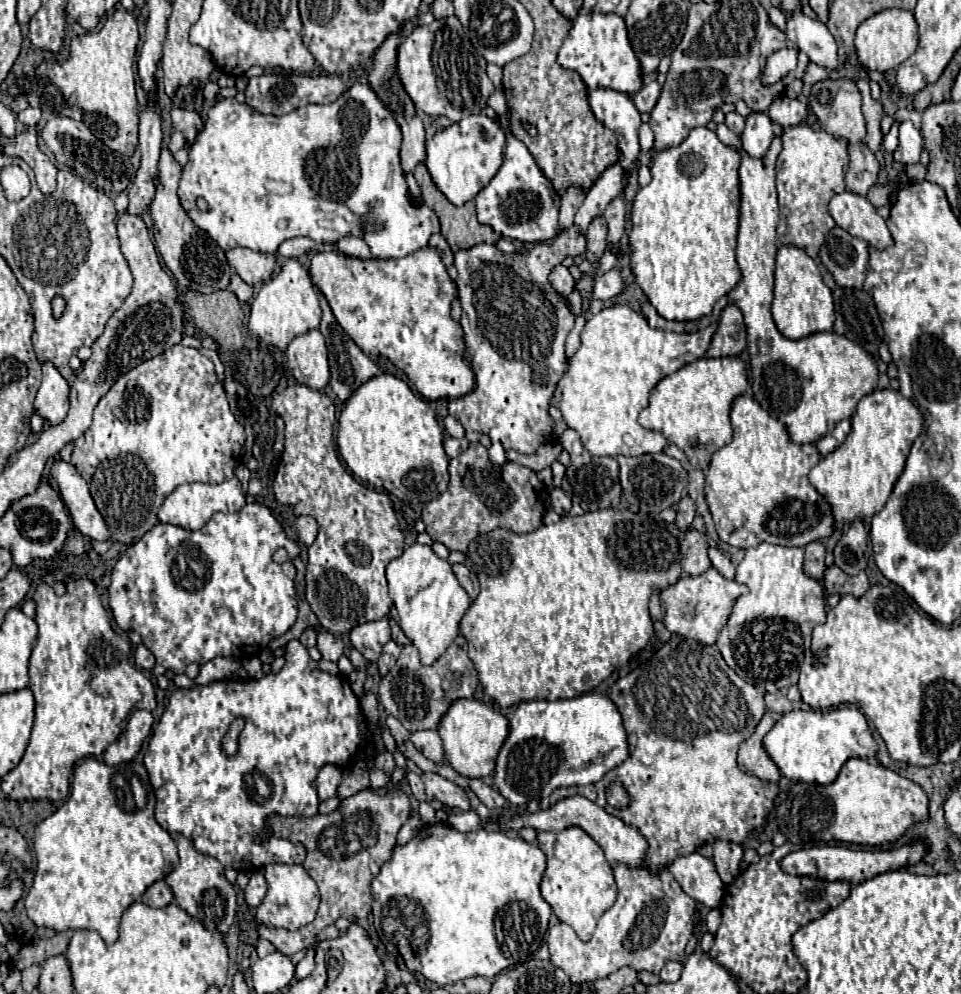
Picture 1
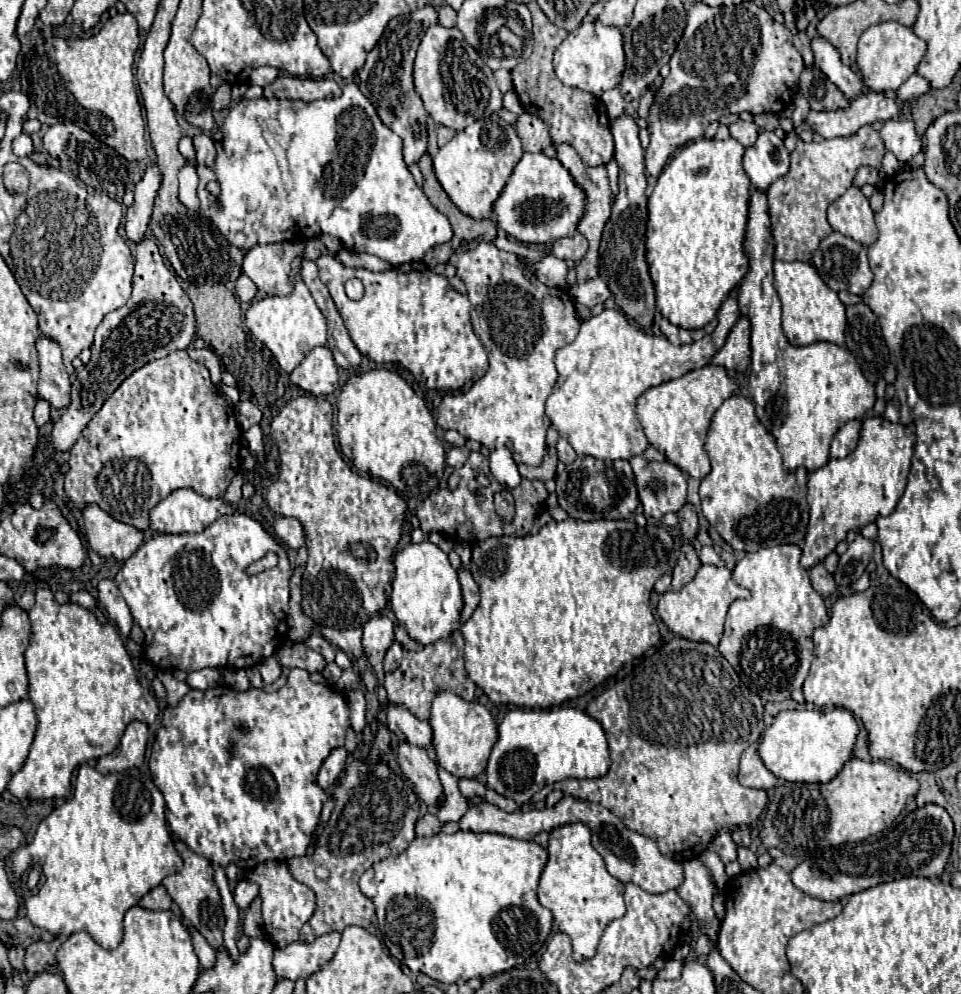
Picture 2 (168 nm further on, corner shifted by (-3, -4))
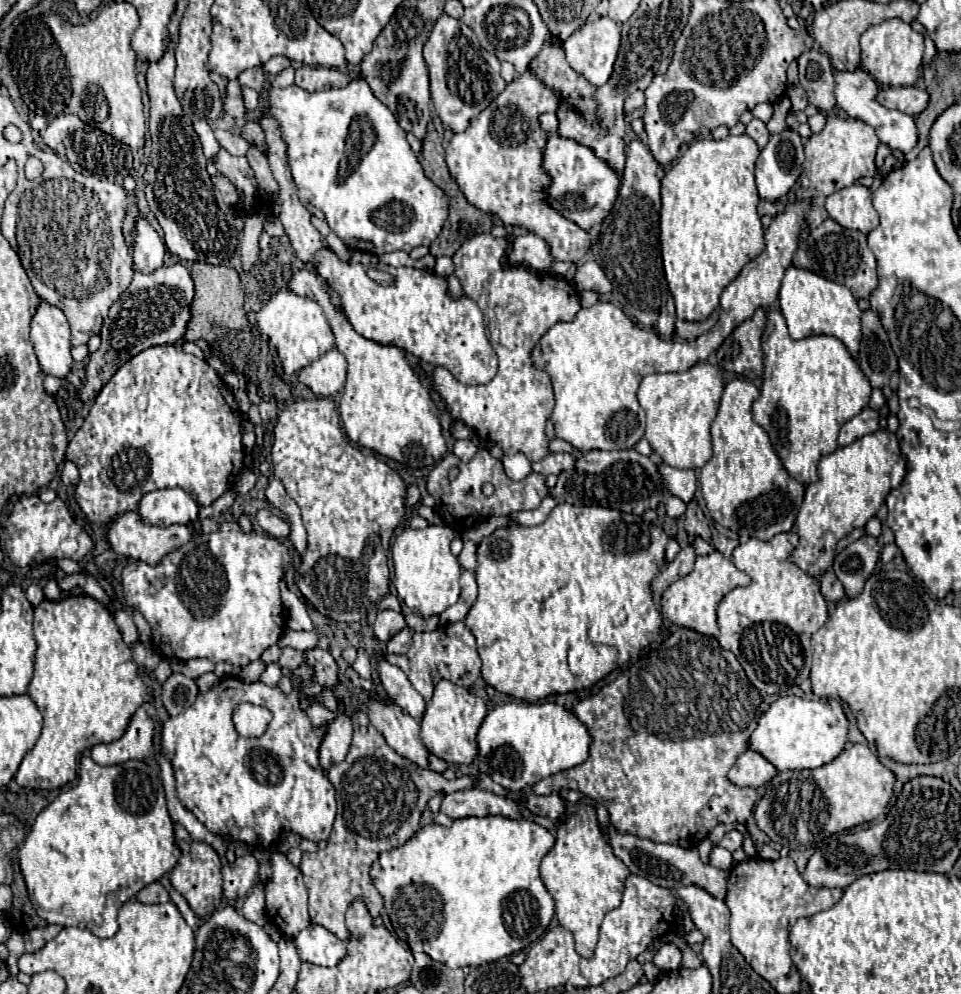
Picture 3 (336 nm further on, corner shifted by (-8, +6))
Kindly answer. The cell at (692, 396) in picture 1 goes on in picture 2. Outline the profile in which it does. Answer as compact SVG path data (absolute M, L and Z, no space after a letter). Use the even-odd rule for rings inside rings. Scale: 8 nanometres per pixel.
M705 365L701 369L693 369L679 379L661 383L657 387L647 389L637 403L637 415L643 425L643 431L653 447L665 453L667 461L681 467L689 477L703 479L711 465L709 455L705 451L705 439L715 411L727 401L733 393L739 391L735 379L729 377L727 369L721 365Z

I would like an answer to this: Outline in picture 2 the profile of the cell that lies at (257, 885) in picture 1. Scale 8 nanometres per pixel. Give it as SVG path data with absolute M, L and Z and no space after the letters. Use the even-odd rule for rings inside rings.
M241 879L233 891L233 899L239 909L247 909L257 895L259 895L259 887L249 879Z

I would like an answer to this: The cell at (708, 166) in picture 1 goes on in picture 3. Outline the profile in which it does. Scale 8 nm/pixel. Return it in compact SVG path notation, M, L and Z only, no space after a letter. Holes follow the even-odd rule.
M728 135L722 141L694 139L676 165L662 179L660 245L666 281L676 303L678 319L704 321L718 307L720 295L732 283L742 267L764 251L764 229L758 215L758 191L754 183L754 165L760 155L756 141L748 135Z

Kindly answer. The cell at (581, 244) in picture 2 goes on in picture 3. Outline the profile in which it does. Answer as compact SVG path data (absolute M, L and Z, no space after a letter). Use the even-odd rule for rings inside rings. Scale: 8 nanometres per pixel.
M528 69L508 83L506 89L470 121L464 133L452 137L446 147L446 163L450 175L474 207L498 215L504 225L524 227L536 233L548 243L556 261L578 263L590 249L590 235L546 203L550 177L544 171L542 157L548 133L540 127L538 117L556 111L558 105L560 97L556 91Z

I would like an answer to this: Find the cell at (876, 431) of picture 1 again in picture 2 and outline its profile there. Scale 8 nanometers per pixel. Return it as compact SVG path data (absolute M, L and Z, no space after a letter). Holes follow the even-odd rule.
M869 415L861 423L859 445L845 459L831 459L809 475L811 521L803 545L801 565L805 569L823 561L849 531L873 523L879 515L889 515L901 499L911 467L915 445L915 425L889 423L883 415Z

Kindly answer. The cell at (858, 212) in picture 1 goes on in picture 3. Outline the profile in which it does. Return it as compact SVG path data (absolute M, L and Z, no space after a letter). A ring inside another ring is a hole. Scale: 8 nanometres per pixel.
M854 183L826 197L826 211L830 219L846 229L870 233L878 227L878 213L872 207L872 193L860 183Z

